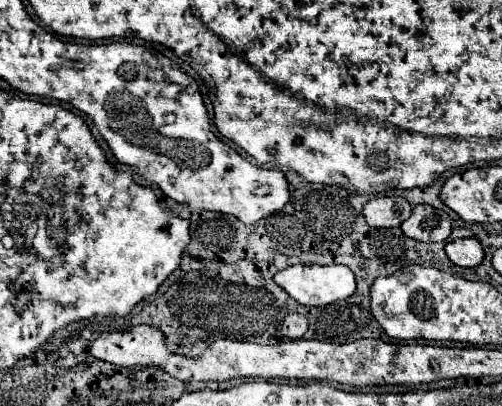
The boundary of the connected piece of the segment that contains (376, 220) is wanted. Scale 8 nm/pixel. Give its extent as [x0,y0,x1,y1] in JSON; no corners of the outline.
[364,197,412,227]

